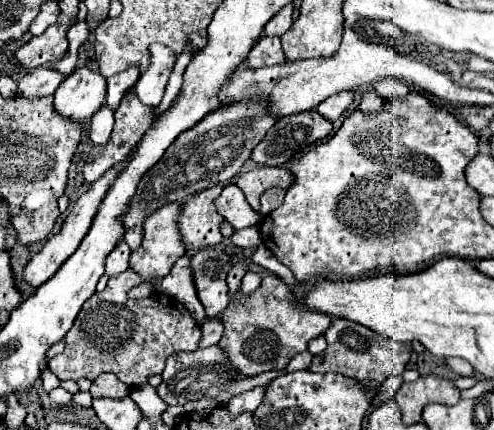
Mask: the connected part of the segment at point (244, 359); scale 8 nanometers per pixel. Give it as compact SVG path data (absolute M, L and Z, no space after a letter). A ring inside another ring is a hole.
M275 274L265 276L259 290L247 298L237 292L237 300L237 304L229 304L225 312L221 312L225 332L219 344L227 350L229 360L243 376L283 370L293 356L307 350L309 340L323 336L331 324L331 316L327 318L319 316L319 312L299 308L299 298Z

